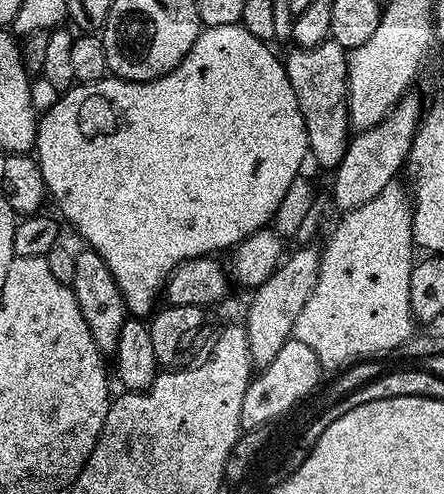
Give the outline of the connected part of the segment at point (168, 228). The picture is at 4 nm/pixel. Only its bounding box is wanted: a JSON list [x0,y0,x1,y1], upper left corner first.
[35,22,310,317]

